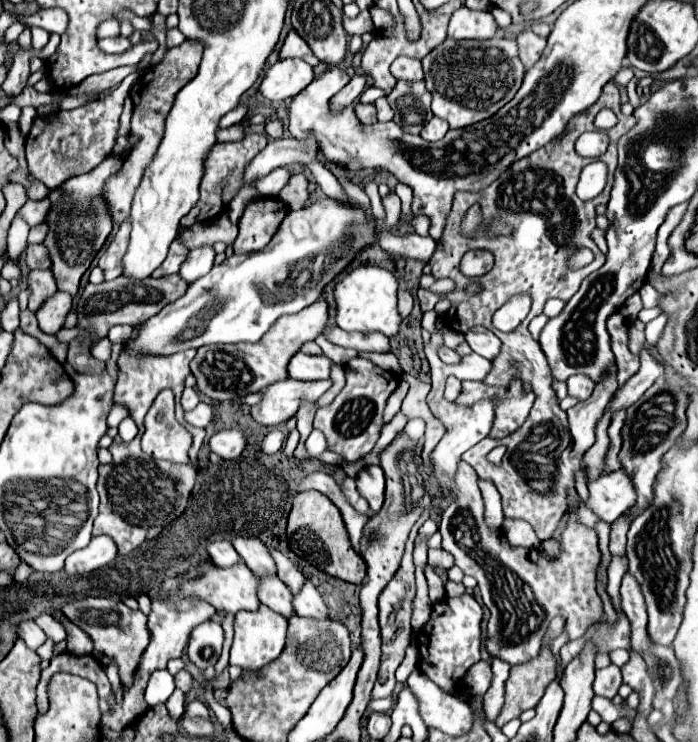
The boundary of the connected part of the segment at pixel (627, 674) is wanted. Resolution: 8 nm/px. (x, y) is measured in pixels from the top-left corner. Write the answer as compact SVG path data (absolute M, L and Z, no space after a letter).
M633 652L631 660L625 666L621 666L621 674L623 674L623 682L641 694L641 706L639 706L641 712L649 714L651 702L655 696L655 686L649 676L649 668L647 668L645 658L639 652Z

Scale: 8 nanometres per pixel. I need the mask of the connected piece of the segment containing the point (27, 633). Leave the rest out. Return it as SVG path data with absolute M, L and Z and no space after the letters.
M21 622L19 624L19 638L23 638L31 650L35 650L37 646L41 646L47 640L43 630L35 622Z

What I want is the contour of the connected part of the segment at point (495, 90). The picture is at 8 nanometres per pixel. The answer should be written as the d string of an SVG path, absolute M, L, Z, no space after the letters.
M513 38L503 40L451 40L431 50L423 58L423 72L427 90L433 94L431 110L435 116L449 122L451 128L465 128L497 114L519 90L525 68L519 62Z

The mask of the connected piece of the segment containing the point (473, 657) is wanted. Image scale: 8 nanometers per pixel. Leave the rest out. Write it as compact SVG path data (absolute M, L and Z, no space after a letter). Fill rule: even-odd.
M463 594L457 598L445 598L433 604L429 626L419 636L421 672L449 694L459 692L467 670L477 660L481 660L481 618L483 618L483 608L473 596Z

